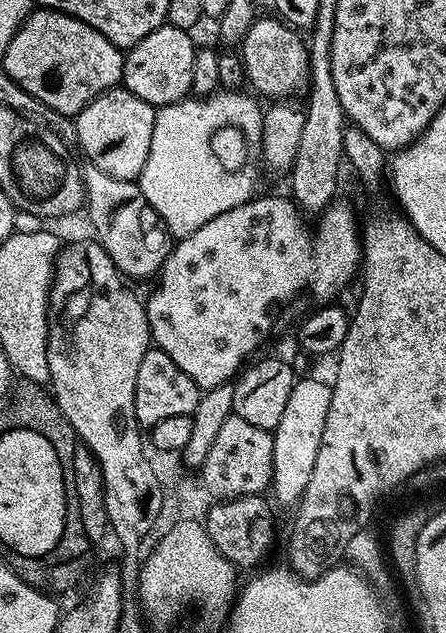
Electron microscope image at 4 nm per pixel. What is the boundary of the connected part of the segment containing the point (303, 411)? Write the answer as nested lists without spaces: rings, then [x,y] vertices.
[[[298,377],[291,388],[291,400],[283,408],[283,420],[279,420],[273,435],[273,481],[271,494],[281,502],[300,503],[307,482],[315,468],[315,456],[323,436],[327,412],[333,395],[332,385],[317,378]]]

